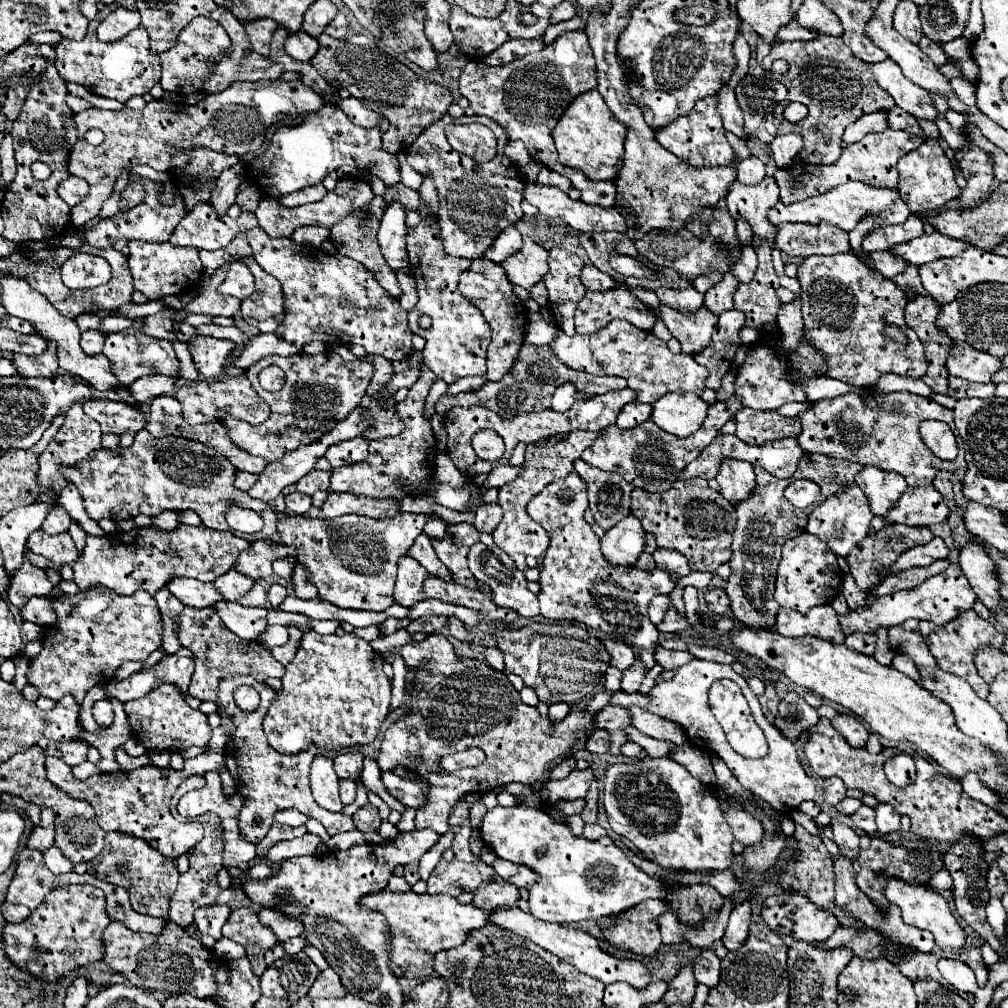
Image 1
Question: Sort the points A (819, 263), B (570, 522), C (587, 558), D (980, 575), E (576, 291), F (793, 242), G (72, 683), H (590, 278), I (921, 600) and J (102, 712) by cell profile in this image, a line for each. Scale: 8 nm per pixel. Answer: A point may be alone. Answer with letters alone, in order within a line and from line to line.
A
B C
D
E
F
G
H
I
J

